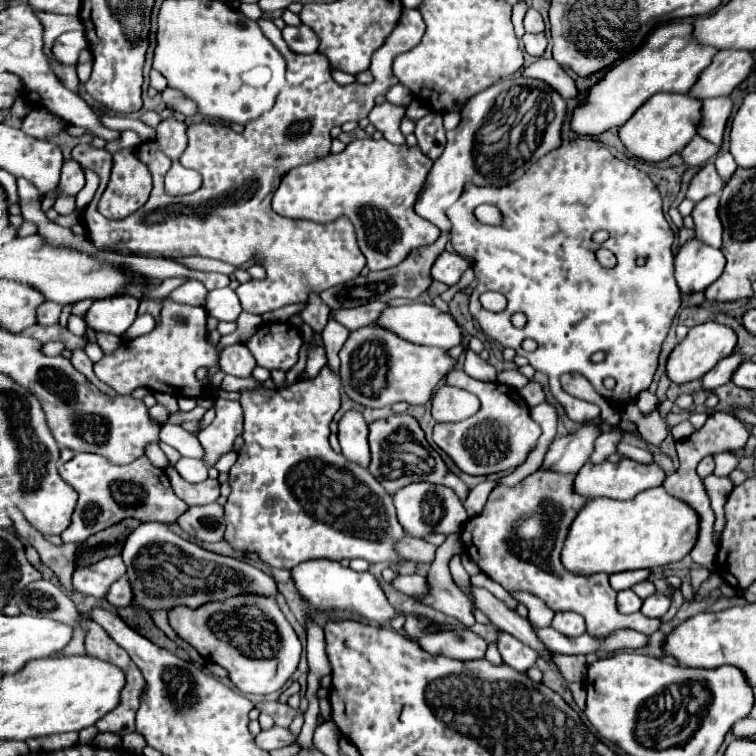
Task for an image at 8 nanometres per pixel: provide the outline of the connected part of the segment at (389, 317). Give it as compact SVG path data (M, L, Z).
M408 304L408 306L388 306L380 320L376 322L378 326L392 330L394 334L398 334L400 338L406 338L408 342L414 344L424 344L424 346L438 346L438 348L454 348L462 342L462 330L456 324L456 320L452 318L450 312L442 312L436 306L428 306L428 304Z

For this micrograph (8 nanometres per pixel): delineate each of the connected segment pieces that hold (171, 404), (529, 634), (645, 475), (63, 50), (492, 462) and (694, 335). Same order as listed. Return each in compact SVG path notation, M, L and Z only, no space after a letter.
M155 392L154 396L158 403L162 404L166 410L168 410L168 416L172 416L172 414L176 414L178 412L178 402L176 402L176 398L169 394Z
M472 586L472 592L476 596L476 606L490 616L490 620L502 628L504 632L516 636L520 642L528 644L530 648L534 648L542 658L548 660L548 650L542 646L542 642L536 638L534 630L530 628L530 622L522 616L516 614L516 610L510 610L502 600L498 600L496 596L492 596L488 590L484 588L474 588Z
M622 460L622 462L602 462L594 466L592 462L586 462L582 470L576 476L576 492L586 496L586 498L598 498L598 496L608 496L608 498L618 498L618 500L628 500L640 494L640 490L648 490L654 486L662 486L666 474L658 464L640 464L634 460Z
M66 32L66 34L56 38L56 42L52 46L52 54L60 64L76 66L80 52L86 46L88 44L86 44L86 38L84 38L84 32Z
M452 370L446 376L446 384L476 394L480 400L480 410L462 422L434 426L434 442L454 460L462 472L472 476L488 476L520 466L528 452L536 446L540 426L530 418L528 406L518 390L500 382L474 380L464 370Z
M704 322L694 326L688 336L672 350L668 362L666 362L666 372L670 376L672 382L676 384L684 384L684 382L692 382L692 380L700 380L710 368L714 368L718 364L718 360L726 358L728 354L734 352L736 348L736 334L732 328L720 324L720 322Z

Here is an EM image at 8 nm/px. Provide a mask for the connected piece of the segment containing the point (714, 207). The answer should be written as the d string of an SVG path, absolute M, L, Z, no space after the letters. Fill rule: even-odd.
M720 194L708 196L700 200L692 212L692 218L696 222L696 236L714 248L722 246L722 222L718 218L718 202Z

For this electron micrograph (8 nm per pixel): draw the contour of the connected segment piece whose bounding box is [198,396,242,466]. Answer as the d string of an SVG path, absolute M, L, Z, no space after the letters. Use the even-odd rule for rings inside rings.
M212 396L216 418L214 422L198 434L198 440L202 442L206 450L204 462L208 466L214 466L216 460L232 450L234 438L242 432L242 408L240 402L232 402L226 398Z

